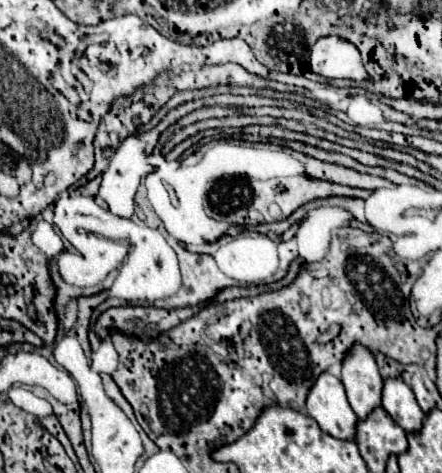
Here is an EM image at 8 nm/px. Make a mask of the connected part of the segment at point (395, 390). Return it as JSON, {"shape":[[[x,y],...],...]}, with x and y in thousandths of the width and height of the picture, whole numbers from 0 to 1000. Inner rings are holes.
{"shape":[[[912,801],[867,805],[867,865],[889,882],[889,890],[916,911],[948,911],[962,873],[934,844],[934,827]]]}

